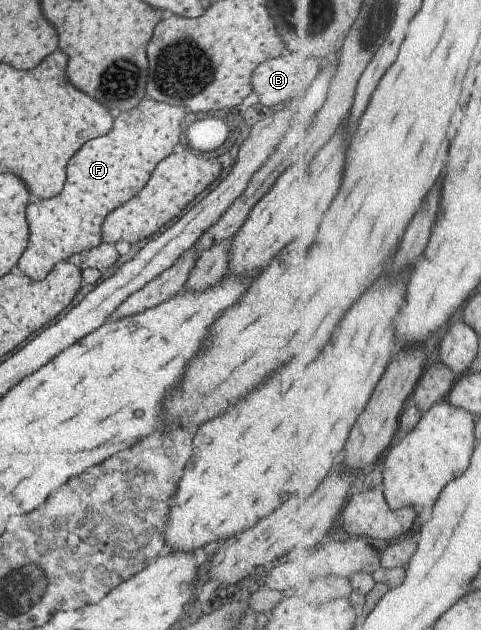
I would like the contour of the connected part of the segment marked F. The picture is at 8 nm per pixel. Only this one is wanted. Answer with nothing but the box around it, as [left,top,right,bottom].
[16,98,188,281]

